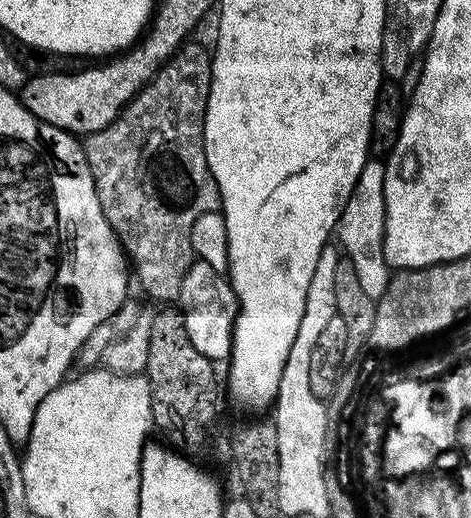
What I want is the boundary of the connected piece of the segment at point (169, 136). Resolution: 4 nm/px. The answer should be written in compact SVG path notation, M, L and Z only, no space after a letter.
M183 44L182 48L158 70L157 75L123 107L115 121L108 123L108 127L104 127L104 131L89 134L84 141L88 167L92 171L92 179L96 187L96 195L100 199L100 207L104 211L104 219L108 219L112 231L117 235L118 241L122 245L122 252L126 254L129 264L132 266L133 276L135 273L142 280L143 291L158 301L166 301L162 303L177 302L180 295L180 283L184 279L188 267L193 265L196 260L192 247L192 223L196 223L196 219L200 219L200 215L219 212L222 204L218 184L208 167L208 159L204 151L204 123L206 122L210 84L212 83L212 57L207 46L205 49L202 45L190 44Z

